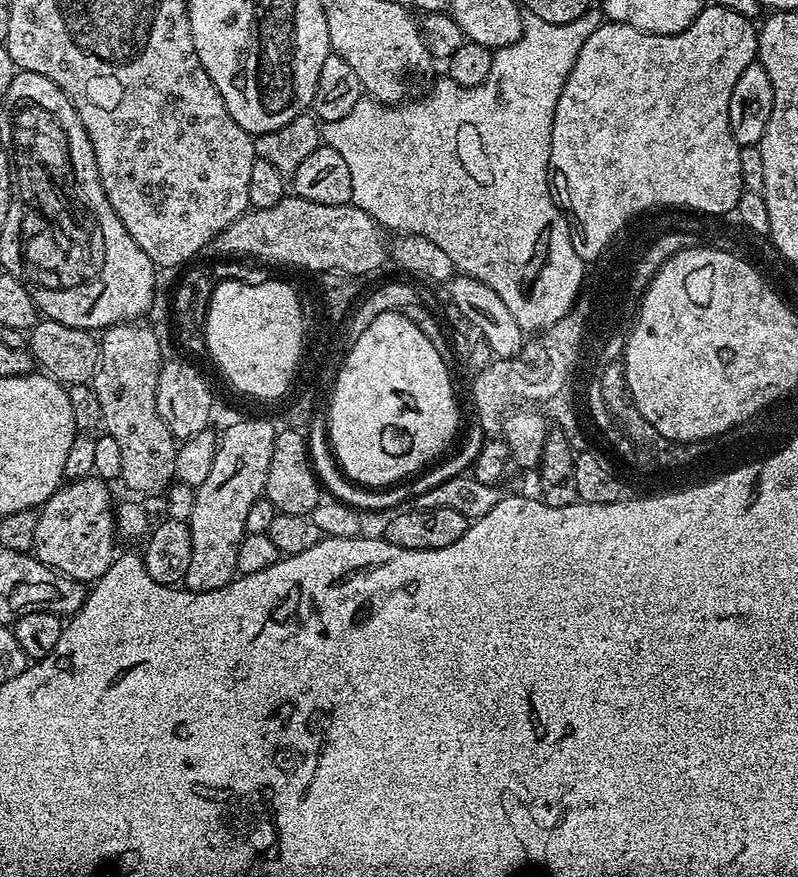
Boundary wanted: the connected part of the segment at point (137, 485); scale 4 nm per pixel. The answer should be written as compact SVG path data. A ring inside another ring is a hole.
M125 322L114 324L103 329L100 341L100 365L90 381L91 388L98 396L99 405L104 415L102 428L118 446L122 446L122 474L120 480L129 488L129 493L144 496L156 496L165 491L173 483L176 475L176 449L178 441L166 426L162 414L158 414L156 391L158 390L158 374L162 363L160 356L160 340L156 332L144 322Z

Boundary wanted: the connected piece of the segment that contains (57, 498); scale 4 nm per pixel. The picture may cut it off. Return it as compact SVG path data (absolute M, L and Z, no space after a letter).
M89 474L80 480L68 480L39 509L38 530L34 530L32 552L53 572L71 580L95 582L110 570L117 555L114 499L105 481Z

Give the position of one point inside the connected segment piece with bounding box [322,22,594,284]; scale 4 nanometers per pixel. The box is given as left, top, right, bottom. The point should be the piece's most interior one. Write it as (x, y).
(467, 168)

